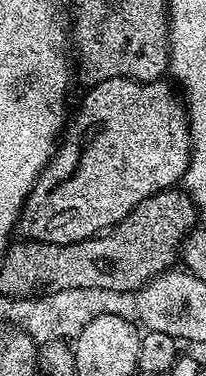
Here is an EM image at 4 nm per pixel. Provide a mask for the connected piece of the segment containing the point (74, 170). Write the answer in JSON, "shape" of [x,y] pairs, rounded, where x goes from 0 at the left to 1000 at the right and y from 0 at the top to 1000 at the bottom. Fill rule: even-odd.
{"shape":[[[544,205],[432,237],[442,242],[403,258],[398,277],[383,285],[374,277],[296,362],[291,388],[184,463],[87,572],[83,612],[112,614],[131,638],[330,652],[500,622],[602,588],[680,535],[738,524],[762,508],[830,505],[903,473],[922,436],[922,309],[903,303],[888,255],[840,218],[801,207],[660,215],[621,205]]]}

